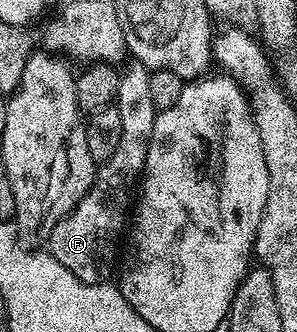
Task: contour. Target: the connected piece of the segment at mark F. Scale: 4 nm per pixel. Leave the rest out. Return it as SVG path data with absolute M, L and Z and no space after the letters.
M135 59L127 62L128 70L119 74L119 81L116 85L114 106L121 113L121 139L118 140L114 153L110 155L103 164L96 170L96 178L86 191L84 198L79 201L71 213L59 221L46 238L47 252L51 253L62 267L88 284L102 284L107 282L112 276L112 268L117 268L116 248L120 245L120 232L125 232L126 222L130 217L130 206L134 201L134 190L142 176L142 170L147 166L146 151L148 150L148 137L154 131L154 123L158 110L154 107L154 102L150 100L150 70L142 62Z

